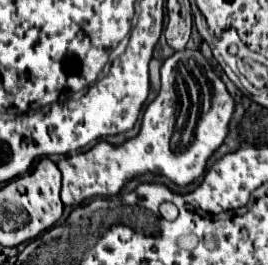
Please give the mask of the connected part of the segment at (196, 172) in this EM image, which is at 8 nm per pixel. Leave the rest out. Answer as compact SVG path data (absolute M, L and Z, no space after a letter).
M191 49L173 53L163 61L159 95L147 105L137 137L121 145L99 141L89 151L59 159L57 167L63 173L63 205L77 207L91 197L119 195L131 179L143 173L161 173L179 187L191 185L197 177L205 175L209 157L225 143L233 113L235 99L207 59Z

